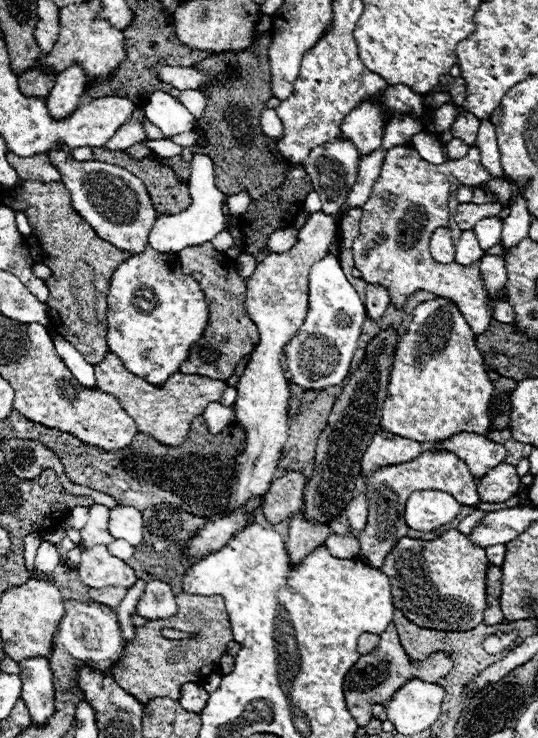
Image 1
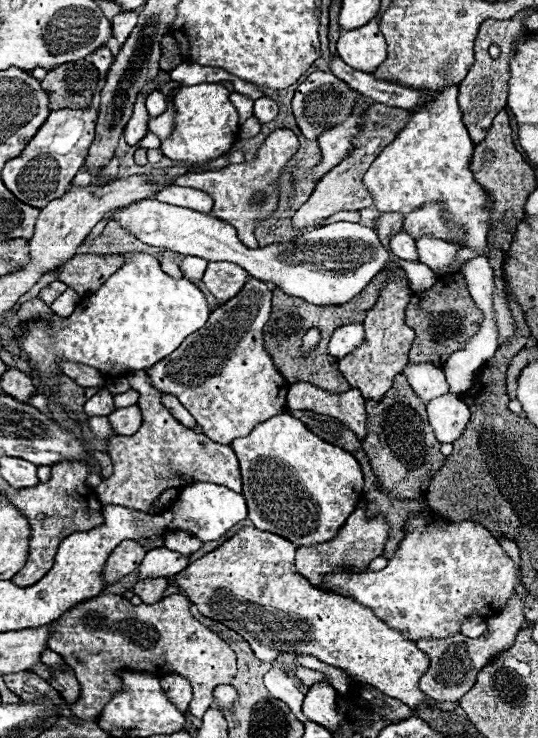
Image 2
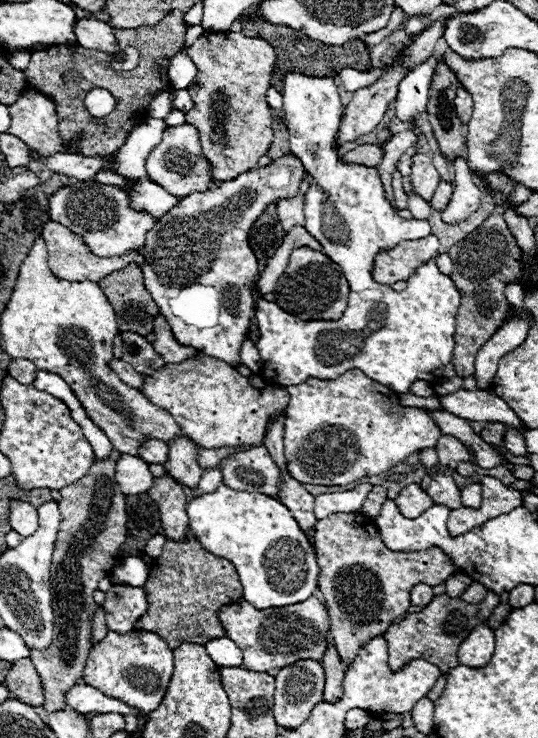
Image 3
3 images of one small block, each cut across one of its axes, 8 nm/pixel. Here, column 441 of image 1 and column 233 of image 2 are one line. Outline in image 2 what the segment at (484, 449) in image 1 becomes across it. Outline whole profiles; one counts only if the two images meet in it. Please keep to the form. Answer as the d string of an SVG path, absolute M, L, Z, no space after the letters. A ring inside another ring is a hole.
M290 414L262 422L230 446L240 462L248 518L256 528L288 538L294 546L308 546L332 538L352 512L352 506L364 496L364 478L356 458L324 442Z

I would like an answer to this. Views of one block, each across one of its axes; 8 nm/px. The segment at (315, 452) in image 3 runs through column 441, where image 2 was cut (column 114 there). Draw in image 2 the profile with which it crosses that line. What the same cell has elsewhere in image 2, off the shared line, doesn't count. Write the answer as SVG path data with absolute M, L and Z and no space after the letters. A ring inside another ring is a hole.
M90 416L90 418L88 418L88 426L90 426L92 434L94 434L98 440L108 442L110 438L116 436L116 432L112 430L112 424L110 424L110 420L108 420L106 416Z

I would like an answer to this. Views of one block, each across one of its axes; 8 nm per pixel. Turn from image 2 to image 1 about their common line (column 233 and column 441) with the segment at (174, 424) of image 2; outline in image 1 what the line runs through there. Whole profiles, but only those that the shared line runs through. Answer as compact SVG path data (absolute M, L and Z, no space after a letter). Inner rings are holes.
M424 450L418 458L410 462L402 462L398 466L382 466L366 480L366 500L368 500L368 524L360 532L360 560L372 568L380 568L384 564L384 556L392 550L392 546L406 536L408 526L404 522L404 506L412 492L416 490L444 490L452 494L460 504L474 506L480 502L478 498L478 480L470 474L464 460L446 450Z

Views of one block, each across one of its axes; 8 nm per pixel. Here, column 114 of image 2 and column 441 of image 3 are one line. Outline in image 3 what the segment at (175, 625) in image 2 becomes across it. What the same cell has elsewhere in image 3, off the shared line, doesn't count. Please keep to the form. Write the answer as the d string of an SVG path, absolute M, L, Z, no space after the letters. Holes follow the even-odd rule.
M490 590L486 592L486 598L480 604L468 604L468 602L464 602L460 598L450 598L446 594L436 596L422 612L408 614L402 622L392 624L384 632L384 638L386 638L386 644L388 644L388 664L390 664L390 670L396 672L396 670L400 670L400 666L404 666L404 664L408 664L410 660L416 660L416 658L424 658L424 660L432 662L434 666L438 666L442 670L442 676L432 686L428 698L432 702L438 700L442 690L444 690L444 684L446 684L446 672L450 668L458 666L458 656L456 656L458 646L472 632L472 628L476 628L488 616L492 616L492 612L494 612L494 608L498 604L500 604L500 596L492 594Z

